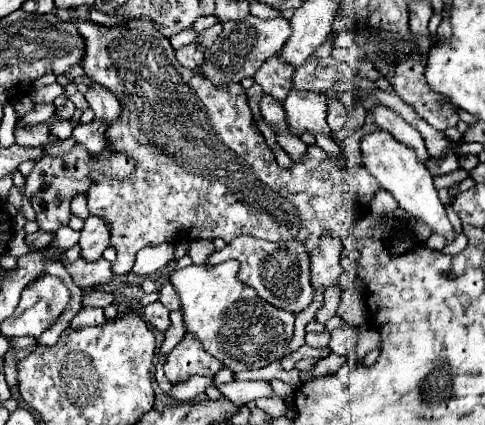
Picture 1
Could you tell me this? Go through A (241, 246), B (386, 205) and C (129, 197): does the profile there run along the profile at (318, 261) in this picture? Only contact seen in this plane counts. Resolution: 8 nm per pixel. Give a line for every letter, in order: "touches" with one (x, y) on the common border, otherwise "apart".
A: touches (310, 273)
B: apart
C: touches (324, 237)

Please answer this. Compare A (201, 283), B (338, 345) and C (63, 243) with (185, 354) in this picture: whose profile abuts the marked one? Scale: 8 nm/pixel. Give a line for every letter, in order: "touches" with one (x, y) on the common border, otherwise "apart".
A: touches (204, 349)
B: apart
C: apart

